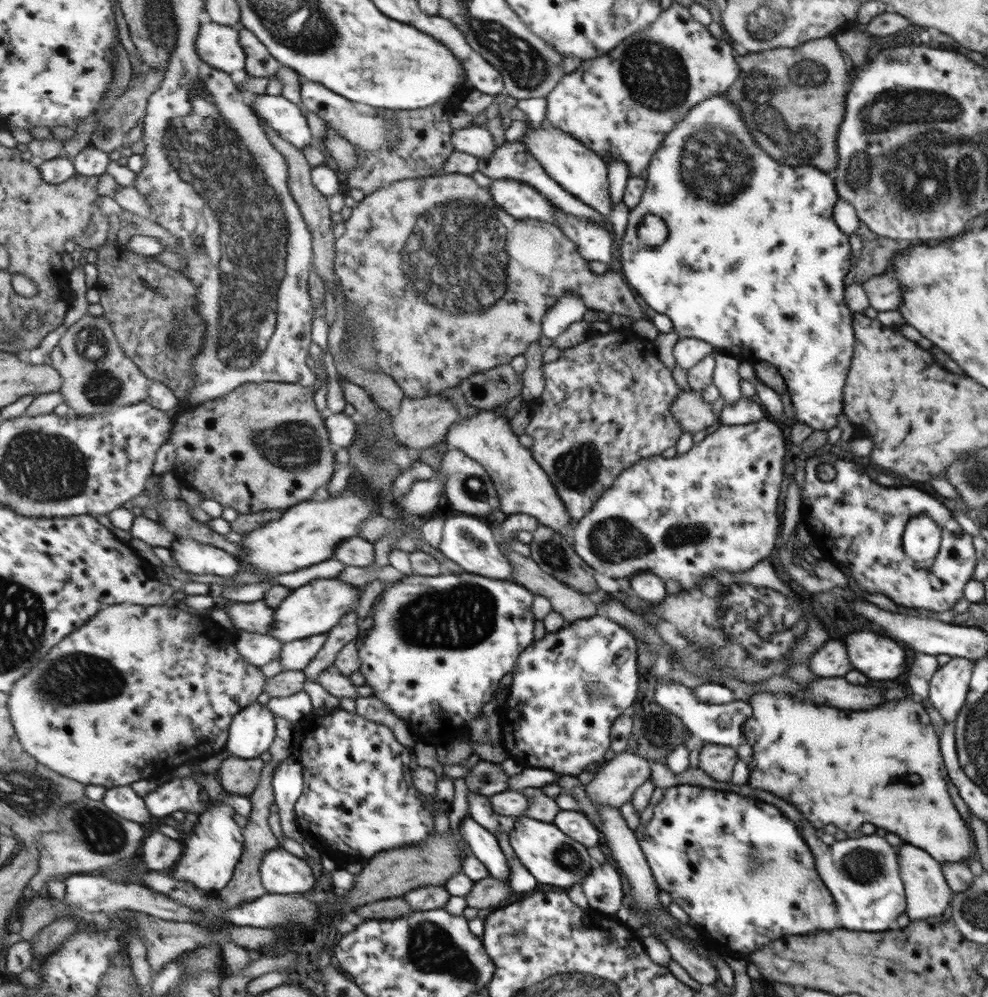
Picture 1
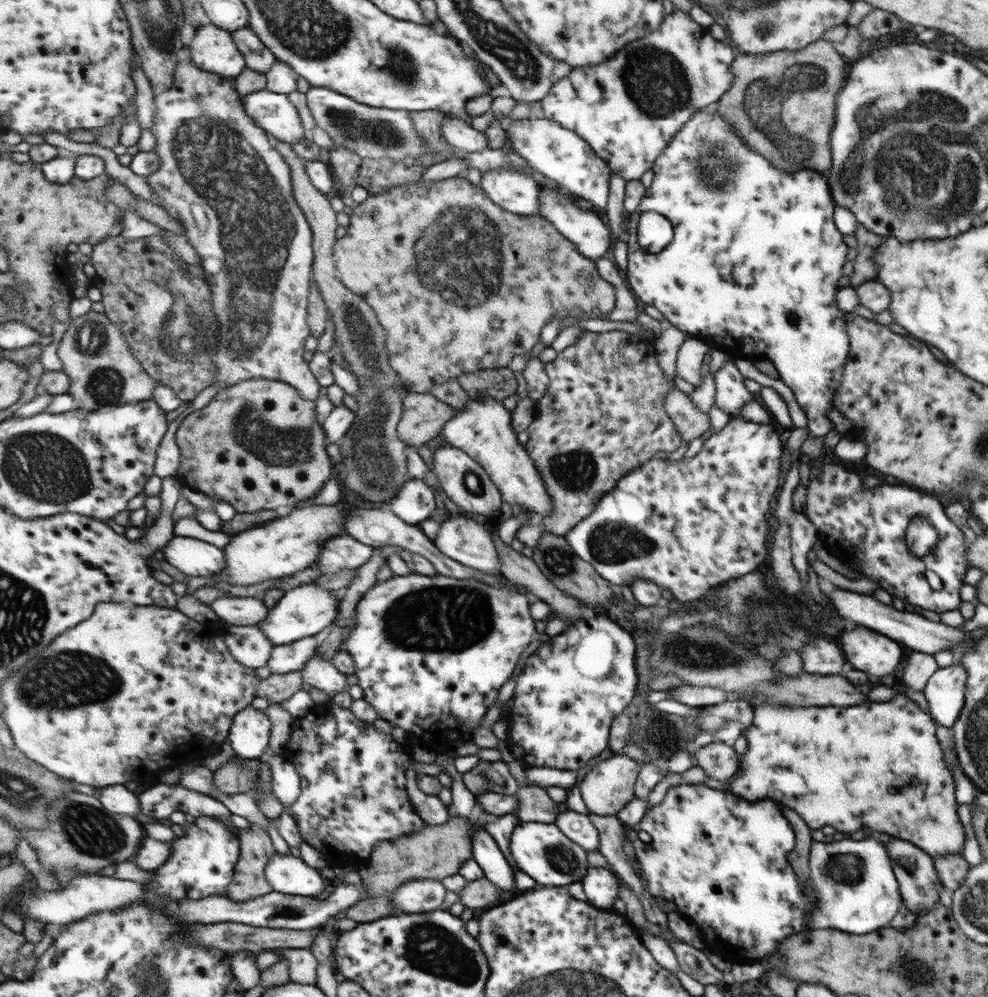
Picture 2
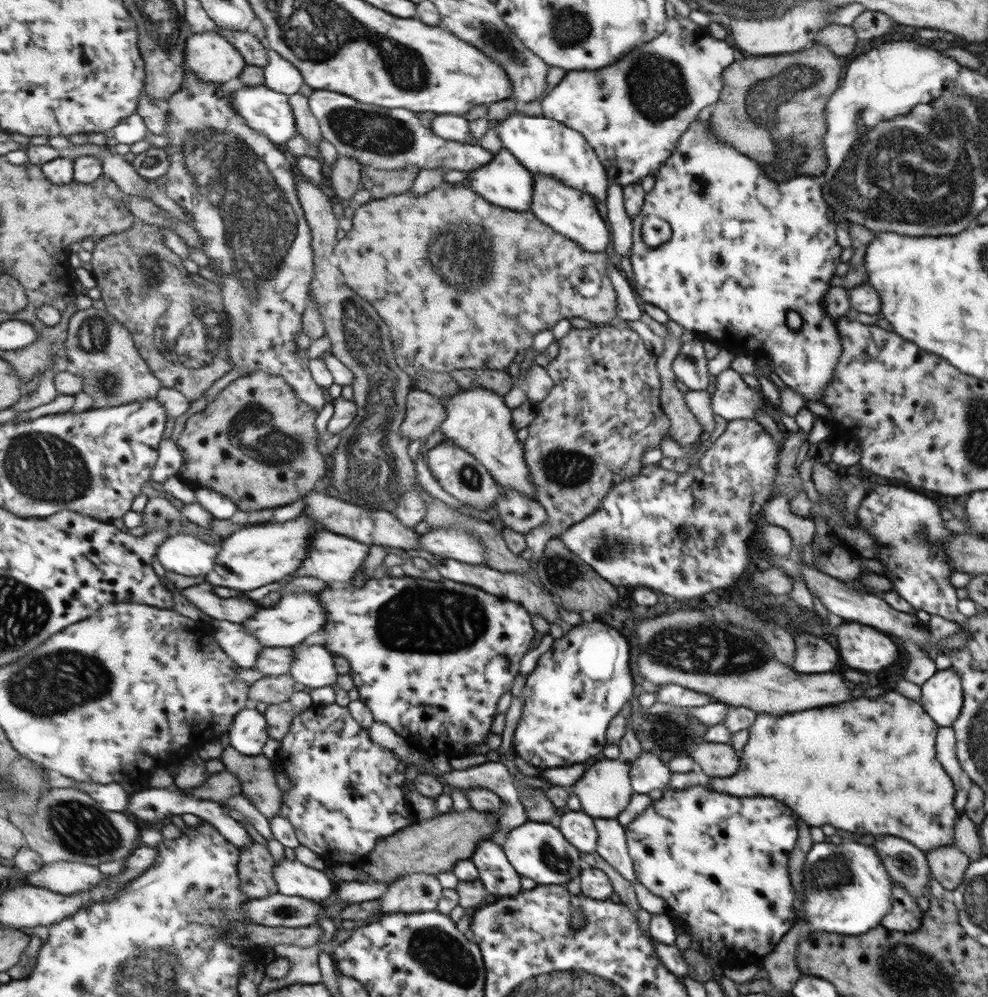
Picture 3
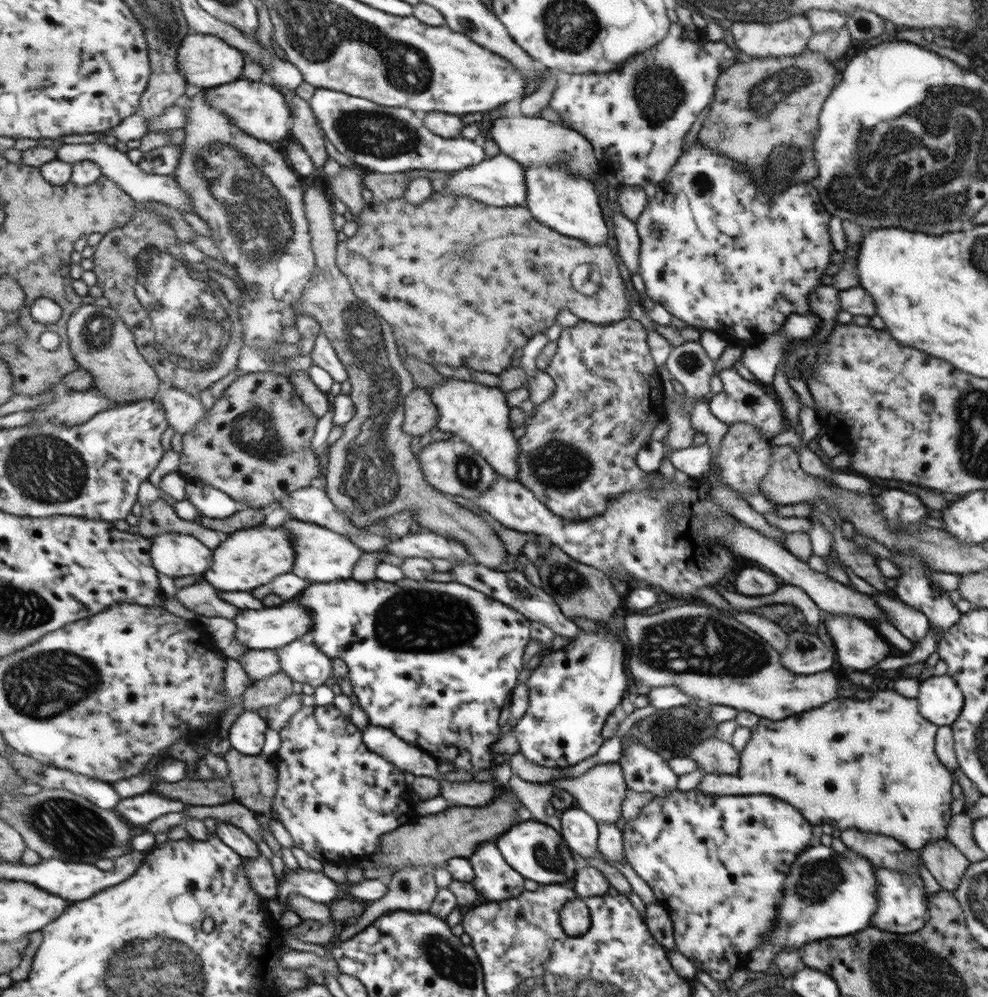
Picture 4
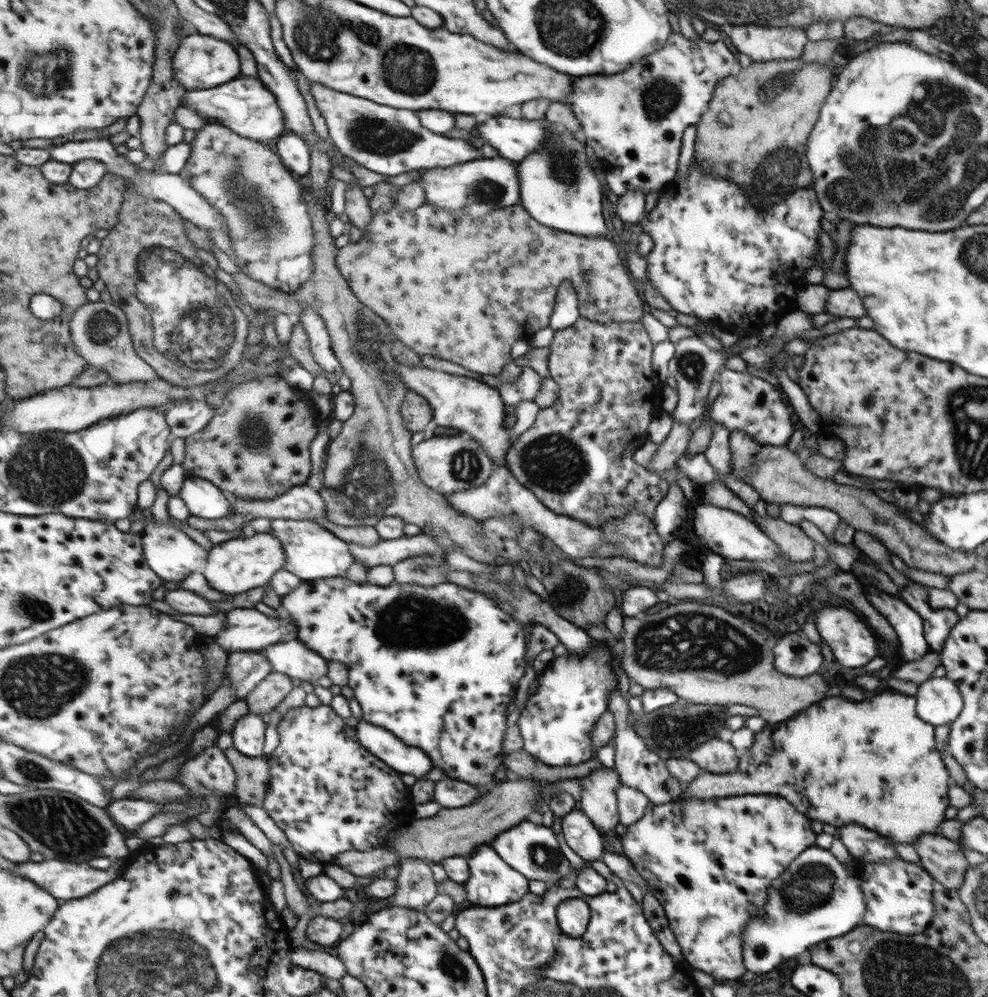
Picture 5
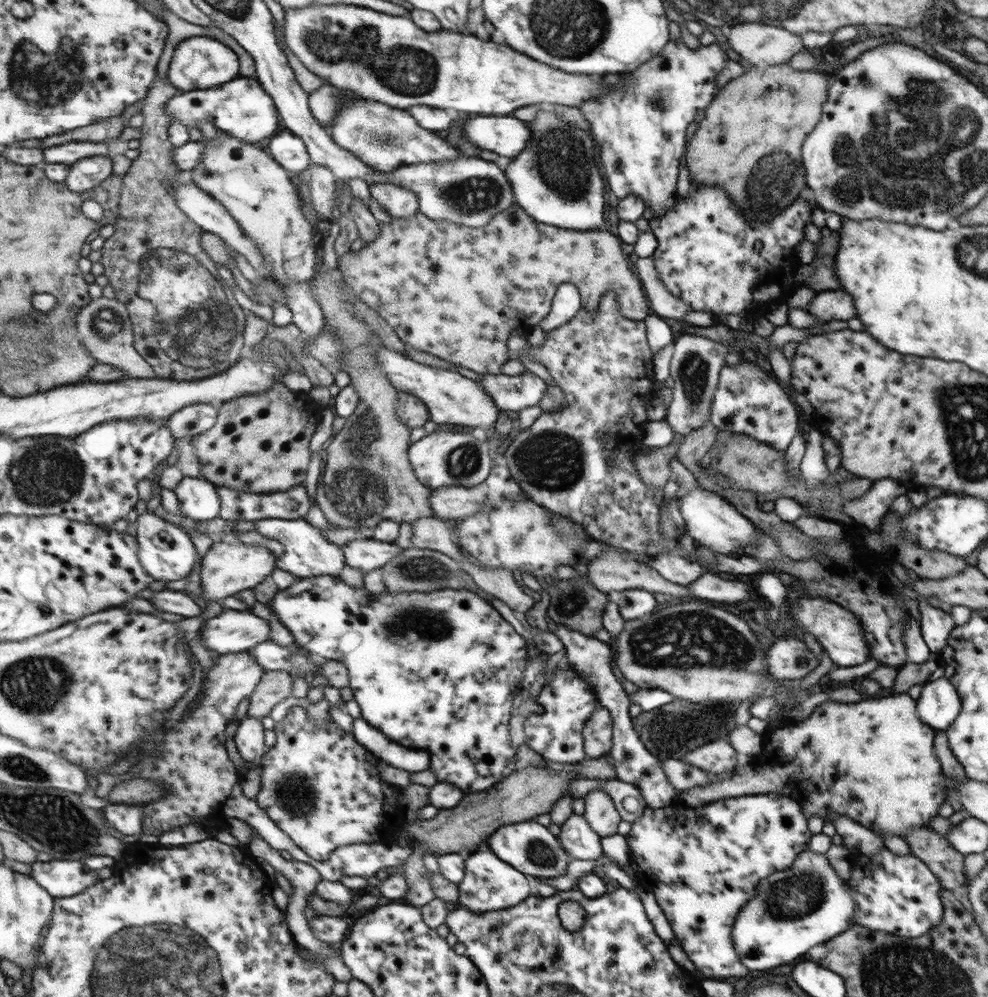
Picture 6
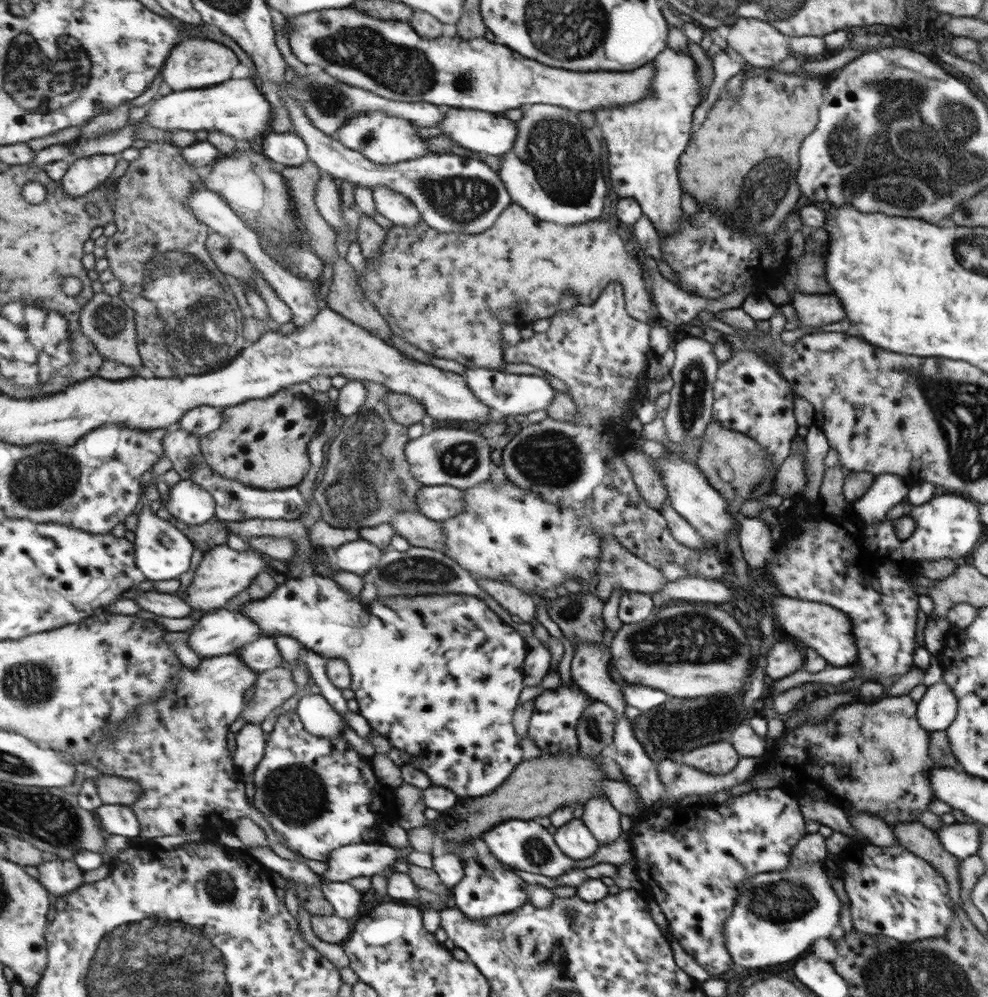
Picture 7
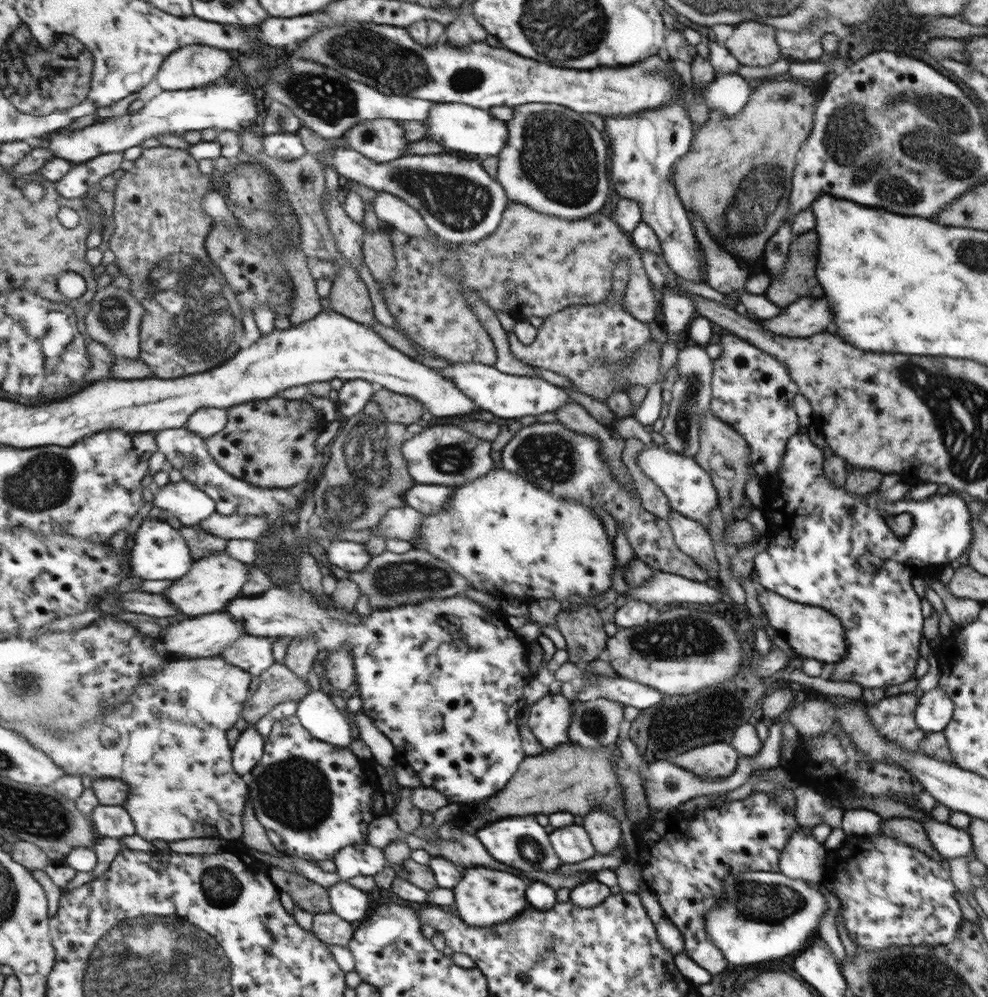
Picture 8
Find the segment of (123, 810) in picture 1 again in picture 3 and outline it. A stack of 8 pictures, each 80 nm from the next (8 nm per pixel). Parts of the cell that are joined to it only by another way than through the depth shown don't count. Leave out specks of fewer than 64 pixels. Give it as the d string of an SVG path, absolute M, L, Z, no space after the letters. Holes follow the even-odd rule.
M93 782L76 783L77 789L86 792L89 796L92 796L105 810L112 810L113 812L124 812L128 810L128 806L131 800L130 794L123 788L122 783L111 784L99 784Z

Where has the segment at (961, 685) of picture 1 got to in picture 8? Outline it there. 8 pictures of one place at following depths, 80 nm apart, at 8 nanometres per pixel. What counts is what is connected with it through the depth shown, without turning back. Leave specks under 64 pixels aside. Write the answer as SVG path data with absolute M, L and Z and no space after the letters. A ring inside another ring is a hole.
M935 685L935 688L921 695L914 720L923 732L939 732L953 718L953 712L954 704L951 704L949 696Z

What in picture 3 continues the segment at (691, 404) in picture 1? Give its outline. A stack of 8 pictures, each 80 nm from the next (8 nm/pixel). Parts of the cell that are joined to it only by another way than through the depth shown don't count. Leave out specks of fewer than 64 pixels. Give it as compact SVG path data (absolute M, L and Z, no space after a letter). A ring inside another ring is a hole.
M672 320L666 321L664 325L667 335L664 337L661 355L657 358L657 372L661 380L659 402L670 422L668 436L679 446L689 448L703 433L703 428L687 408L684 393L675 387L676 377L671 368L673 359L680 349L680 336L684 328Z

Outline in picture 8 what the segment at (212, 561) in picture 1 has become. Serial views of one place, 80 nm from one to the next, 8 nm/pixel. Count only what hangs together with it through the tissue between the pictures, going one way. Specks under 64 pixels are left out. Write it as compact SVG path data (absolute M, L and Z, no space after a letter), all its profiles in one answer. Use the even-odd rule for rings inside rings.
M158 519L144 520L134 536L134 545L130 551L130 564L135 575L143 580L182 579L194 563L190 544L180 529L173 528L169 522Z

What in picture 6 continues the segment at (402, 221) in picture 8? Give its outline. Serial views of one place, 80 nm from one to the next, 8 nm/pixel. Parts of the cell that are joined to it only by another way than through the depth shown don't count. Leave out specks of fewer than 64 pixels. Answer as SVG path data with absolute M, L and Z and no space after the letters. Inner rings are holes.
M371 183L371 193L389 212L392 219L407 220L420 211L419 196L413 190L391 183Z

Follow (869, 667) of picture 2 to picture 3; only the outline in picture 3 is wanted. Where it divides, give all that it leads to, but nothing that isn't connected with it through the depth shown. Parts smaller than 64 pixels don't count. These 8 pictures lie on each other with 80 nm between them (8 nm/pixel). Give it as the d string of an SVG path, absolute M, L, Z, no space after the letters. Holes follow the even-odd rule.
M843 624L835 630L835 638L843 662L863 672L877 672L881 668L886 670L897 658L897 646L869 626Z

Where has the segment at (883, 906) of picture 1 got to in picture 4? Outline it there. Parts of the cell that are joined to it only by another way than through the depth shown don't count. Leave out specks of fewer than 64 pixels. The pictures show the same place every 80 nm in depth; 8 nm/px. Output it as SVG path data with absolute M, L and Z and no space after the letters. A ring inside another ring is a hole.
M816 842L807 846L791 864L791 872L783 879L782 900L775 904L779 914L783 908L783 920L778 918L779 926L783 922L783 926L791 928L777 928L768 932L758 947L751 951L747 969L753 972L769 970L772 958L779 951L795 949L800 952L804 944L812 940L847 936L871 927L878 903L876 888L879 884L875 870L873 863L847 848L837 854L830 846Z

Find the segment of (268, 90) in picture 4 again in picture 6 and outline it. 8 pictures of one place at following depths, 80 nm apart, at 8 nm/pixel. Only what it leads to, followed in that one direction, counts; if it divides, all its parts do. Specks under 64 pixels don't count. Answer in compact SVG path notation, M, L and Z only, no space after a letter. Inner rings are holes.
M241 77L215 88L183 91L174 96L166 106L174 120L187 128L195 128L197 122L210 122L217 130L249 143L264 144L282 131L281 116L274 98L255 77Z

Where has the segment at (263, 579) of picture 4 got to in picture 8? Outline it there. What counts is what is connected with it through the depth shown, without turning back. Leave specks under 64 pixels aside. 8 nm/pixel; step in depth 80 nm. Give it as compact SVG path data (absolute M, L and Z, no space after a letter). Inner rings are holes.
M213 551L201 560L194 561L191 572L182 579L174 581L171 588L163 592L163 596L177 606L180 613L190 618L225 611L226 606L239 596L241 588L249 580L252 565L231 558L229 552Z

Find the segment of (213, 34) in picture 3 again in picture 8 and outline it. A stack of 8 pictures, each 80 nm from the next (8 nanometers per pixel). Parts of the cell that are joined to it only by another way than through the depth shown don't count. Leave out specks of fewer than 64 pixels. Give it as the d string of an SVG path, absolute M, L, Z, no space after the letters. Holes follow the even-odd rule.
M190 44L169 55L156 76L157 82L165 91L183 91L210 86L221 80L234 68L236 60L227 49L206 44Z

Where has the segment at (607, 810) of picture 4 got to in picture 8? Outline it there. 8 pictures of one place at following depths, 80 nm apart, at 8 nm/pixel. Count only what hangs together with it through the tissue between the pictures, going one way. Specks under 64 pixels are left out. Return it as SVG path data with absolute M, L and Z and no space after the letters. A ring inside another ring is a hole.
M601 807L592 808L580 824L588 834L596 854L609 854L622 838L620 822Z

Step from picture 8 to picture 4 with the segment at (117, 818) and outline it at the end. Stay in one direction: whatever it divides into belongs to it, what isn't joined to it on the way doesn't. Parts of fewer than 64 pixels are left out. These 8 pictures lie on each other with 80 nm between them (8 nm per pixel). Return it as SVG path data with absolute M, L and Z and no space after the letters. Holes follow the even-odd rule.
M145 792L121 799L115 810L127 822L135 826L149 824L163 814L184 812L189 805L180 800L173 800L159 793Z

